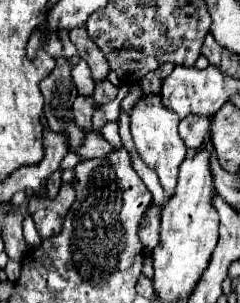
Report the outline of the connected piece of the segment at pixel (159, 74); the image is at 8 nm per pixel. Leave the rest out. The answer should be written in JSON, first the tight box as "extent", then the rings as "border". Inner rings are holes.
{"extent":[140,64,174,96],"border":[[[162,64],[162,68],[146,74],[144,80],[140,80],[140,86],[142,86],[144,96],[146,96],[146,94],[158,94],[162,80],[164,80],[172,70],[174,70],[174,64]]]}

